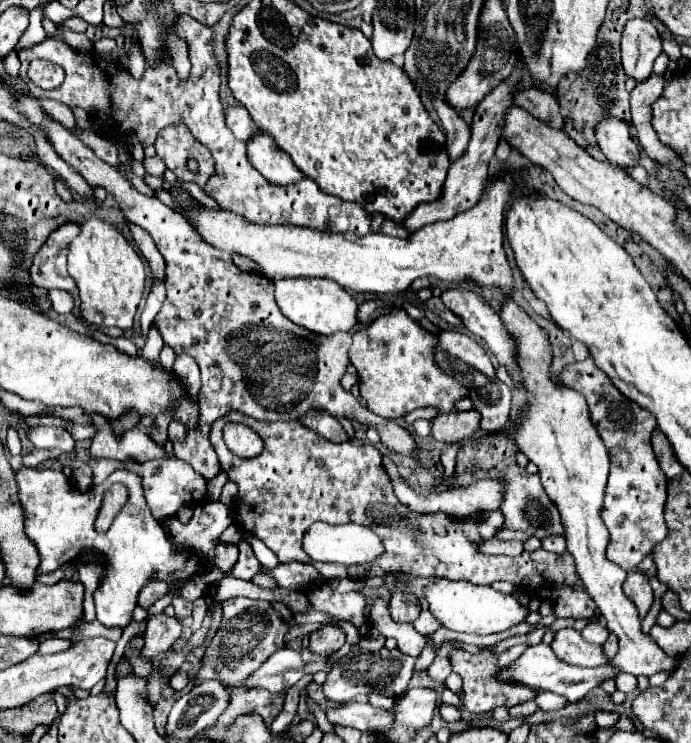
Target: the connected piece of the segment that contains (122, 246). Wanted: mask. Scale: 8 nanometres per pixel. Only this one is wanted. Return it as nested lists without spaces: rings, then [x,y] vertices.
[[[90,218],[88,222],[84,222],[80,226],[80,234],[70,242],[68,250],[70,250],[68,252],[68,272],[76,280],[76,286],[78,286],[82,318],[100,328],[118,326],[122,330],[130,330],[134,324],[138,304],[144,294],[144,286],[146,286],[144,262],[140,260],[136,250],[130,246],[130,242],[112,224],[106,224],[98,218]]]

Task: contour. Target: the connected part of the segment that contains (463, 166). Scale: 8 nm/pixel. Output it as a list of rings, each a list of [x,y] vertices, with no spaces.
[[[522,64],[512,72],[512,76],[502,82],[496,90],[492,90],[474,110],[474,118],[472,118],[472,124],[470,124],[470,142],[468,142],[468,150],[464,152],[462,158],[458,158],[456,162],[452,162],[450,170],[448,170],[448,176],[446,176],[446,182],[444,182],[444,194],[440,200],[436,202],[430,202],[430,204],[420,204],[410,216],[408,220],[404,222],[404,228],[408,228],[410,232],[426,226],[426,224],[432,224],[432,222],[438,222],[438,220],[450,220],[454,218],[458,212],[464,212],[468,208],[472,208],[478,200],[480,200],[480,194],[488,182],[488,162],[490,158],[494,156],[494,150],[498,146],[498,140],[500,140],[500,132],[502,132],[502,114],[506,108],[512,106],[512,92],[516,90],[516,84],[520,80],[520,74],[522,74]]]

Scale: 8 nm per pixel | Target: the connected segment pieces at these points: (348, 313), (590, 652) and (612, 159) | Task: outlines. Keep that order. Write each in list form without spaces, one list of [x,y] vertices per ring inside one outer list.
[[[286,278],[274,284],[274,298],[280,306],[280,312],[292,320],[294,324],[318,332],[318,334],[334,334],[334,332],[350,332],[356,324],[356,300],[340,288],[336,282],[326,278]]]
[[[564,628],[564,630],[556,632],[554,642],[552,642],[552,650],[556,652],[556,656],[560,660],[564,660],[566,664],[572,664],[572,666],[593,668],[608,662],[602,646],[594,646],[594,644],[584,642],[580,632],[572,630],[572,628]]]
[[[602,118],[596,126],[596,140],[612,166],[628,170],[638,164],[640,148],[632,140],[632,132],[626,122],[618,118]]]

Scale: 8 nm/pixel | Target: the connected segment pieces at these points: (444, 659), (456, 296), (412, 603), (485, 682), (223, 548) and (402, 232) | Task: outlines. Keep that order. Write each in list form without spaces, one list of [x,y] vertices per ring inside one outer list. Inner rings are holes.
[[[444,644],[442,650],[436,654],[432,666],[428,668],[428,678],[432,678],[438,684],[444,684],[444,680],[450,676],[448,674],[448,654],[450,654],[450,650],[454,650],[454,646]]]
[[[448,290],[442,294],[442,302],[448,310],[452,310],[460,320],[462,326],[472,332],[474,336],[480,336],[496,360],[504,364],[510,374],[516,378],[516,358],[514,358],[514,342],[504,330],[496,310],[492,310],[478,294],[464,292],[464,290]]]
[[[394,594],[390,600],[390,616],[394,622],[414,622],[420,614],[420,604],[414,594]]]
[[[482,648],[482,650],[478,650],[478,654],[454,650],[450,654],[450,664],[452,664],[452,670],[462,676],[462,682],[464,682],[462,704],[468,712],[474,712],[474,714],[484,714],[484,712],[490,712],[498,706],[512,708],[512,706],[518,706],[526,700],[536,700],[536,696],[540,692],[540,690],[532,690],[530,686],[520,686],[520,682],[498,680],[496,674],[500,674],[502,668],[498,666],[498,656],[490,648]]]
[[[226,542],[217,544],[215,567],[220,568],[220,570],[230,570],[236,564],[236,558],[238,558],[236,544],[226,544]]]
[[[386,219],[381,225],[380,232],[385,235],[390,235],[394,237],[406,238],[410,236],[409,233],[402,226],[398,226],[391,220]]]

